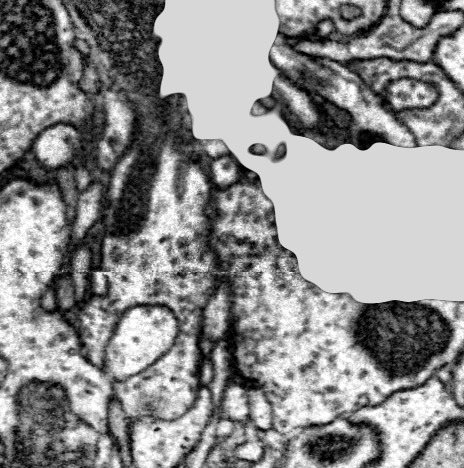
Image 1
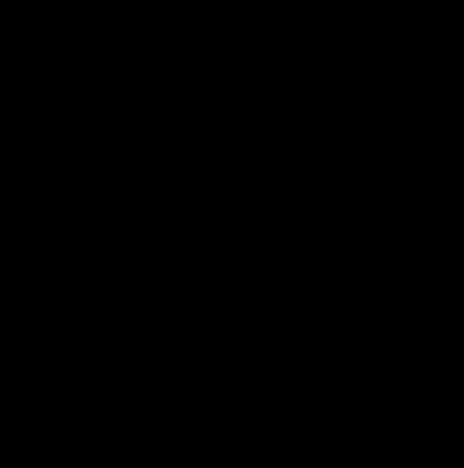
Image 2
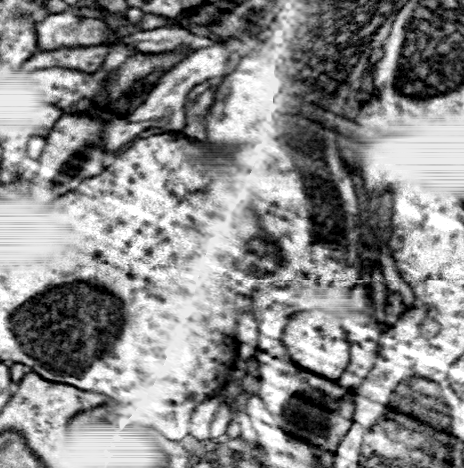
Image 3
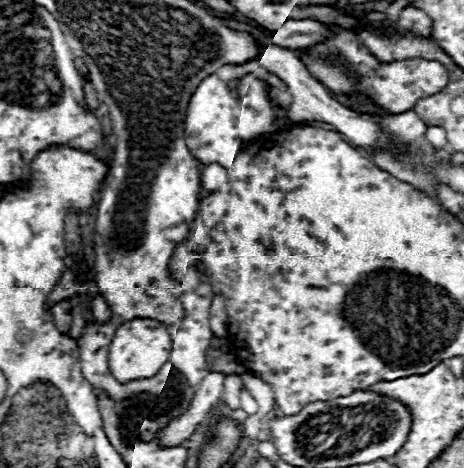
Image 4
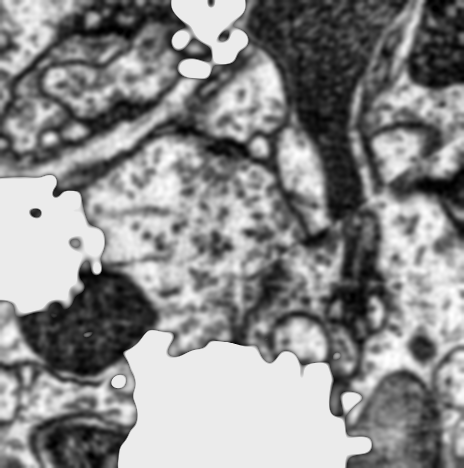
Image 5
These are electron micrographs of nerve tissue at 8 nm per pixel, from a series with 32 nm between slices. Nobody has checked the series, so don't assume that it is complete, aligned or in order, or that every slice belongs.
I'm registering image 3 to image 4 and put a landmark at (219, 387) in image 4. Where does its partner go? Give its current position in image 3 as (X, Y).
(247, 411)

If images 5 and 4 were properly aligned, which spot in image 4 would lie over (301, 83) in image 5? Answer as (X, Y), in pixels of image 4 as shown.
(173, 110)

